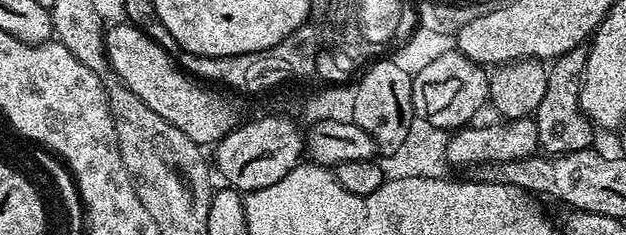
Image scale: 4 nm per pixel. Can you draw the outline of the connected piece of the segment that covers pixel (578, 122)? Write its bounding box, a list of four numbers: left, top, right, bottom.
[534,48,593,154]

